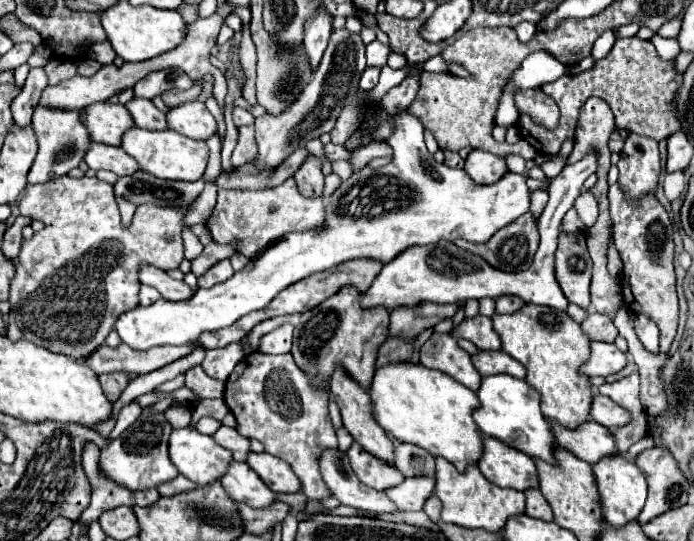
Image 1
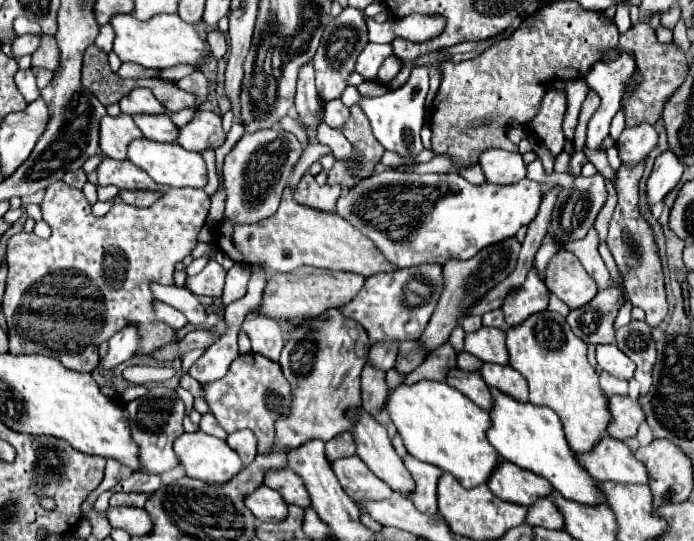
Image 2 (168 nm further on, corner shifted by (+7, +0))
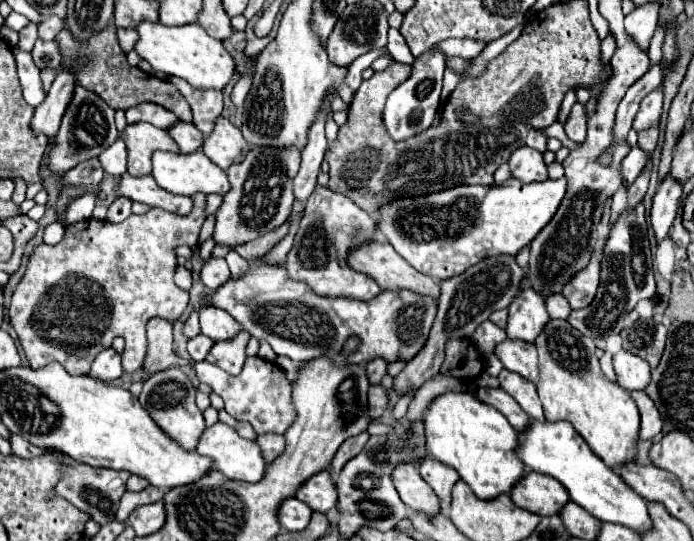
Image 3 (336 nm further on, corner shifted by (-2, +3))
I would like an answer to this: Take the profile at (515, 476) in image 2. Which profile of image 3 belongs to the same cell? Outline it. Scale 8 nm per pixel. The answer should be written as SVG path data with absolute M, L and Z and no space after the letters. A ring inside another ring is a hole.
M529 471L511 491L513 503L535 515L557 515L571 499L557 479Z

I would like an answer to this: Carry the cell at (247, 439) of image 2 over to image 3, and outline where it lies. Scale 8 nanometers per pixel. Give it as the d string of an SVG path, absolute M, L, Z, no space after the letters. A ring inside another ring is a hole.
M265 433L265 435L257 437L257 443L259 443L261 451L263 451L265 461L271 463L271 461L275 461L283 453L285 437L283 435L275 435L275 433Z

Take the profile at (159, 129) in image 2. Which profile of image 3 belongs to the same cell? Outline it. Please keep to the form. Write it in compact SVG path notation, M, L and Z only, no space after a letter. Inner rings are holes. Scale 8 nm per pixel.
M179 121L175 127L171 127L169 135L177 141L177 145L183 153L193 153L193 151L201 149L203 139L205 139L205 135L193 123L183 123L183 121Z

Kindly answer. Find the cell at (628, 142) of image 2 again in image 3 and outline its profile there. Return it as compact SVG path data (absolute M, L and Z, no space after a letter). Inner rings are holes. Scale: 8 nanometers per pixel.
M663 89L651 91L651 93L641 101L639 113L637 113L635 121L633 121L635 131L641 131L641 129L647 129L647 127L657 125L657 123L659 123L659 117L661 117L661 105L663 105Z

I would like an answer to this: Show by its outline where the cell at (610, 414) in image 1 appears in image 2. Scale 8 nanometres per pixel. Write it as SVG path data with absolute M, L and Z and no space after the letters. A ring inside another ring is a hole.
M610 396L608 410L610 410L610 426L606 432L612 438L624 440L636 436L636 430L644 420L644 412L638 400L632 400L630 396Z

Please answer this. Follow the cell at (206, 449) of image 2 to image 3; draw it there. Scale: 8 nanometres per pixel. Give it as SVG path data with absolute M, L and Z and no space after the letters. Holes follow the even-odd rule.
M215 423L213 427L207 427L199 439L199 445L197 445L197 453L199 455L207 455L213 459L215 463L215 469L221 471L225 477L229 479L235 479L235 481L249 481L249 483L257 483L263 479L265 475L265 459L263 459L263 453L261 453L261 447L255 443L255 441L247 441L243 437L237 435L235 429L231 429L229 425L225 423Z

